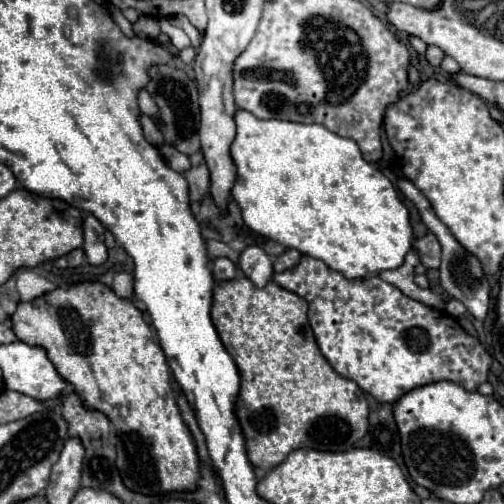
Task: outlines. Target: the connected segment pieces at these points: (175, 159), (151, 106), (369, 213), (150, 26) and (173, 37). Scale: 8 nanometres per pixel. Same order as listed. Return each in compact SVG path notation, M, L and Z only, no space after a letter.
M160 146L160 152L164 156L164 160L176 170L176 172L184 172L186 168L190 168L190 162L188 162L188 156L178 152L176 148L170 148L170 146Z
M141 89L138 93L138 105L140 111L147 116L154 116L159 114L159 108L150 96L150 94L146 91L146 89Z
M242 108L236 110L234 122L236 136L230 146L230 156L236 164L236 182L230 196L240 206L248 228L286 248L296 248L302 254L322 260L346 278L378 274L398 268L404 262L406 252L412 248L408 210L398 200L392 182L362 158L354 140L342 138L322 124L260 120Z
M140 16L138 22L132 24L134 32L138 38L150 38L150 40L156 40L160 36L160 24L154 16Z
M170 26L170 34L166 34L166 36L170 38L170 42L172 42L178 50L190 46L190 38L188 38L186 32L184 32L182 28L178 28L178 26Z

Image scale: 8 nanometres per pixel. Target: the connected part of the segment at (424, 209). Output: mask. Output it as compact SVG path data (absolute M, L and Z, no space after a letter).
M404 178L398 180L398 188L400 188L400 192L402 192L406 198L410 198L410 200L416 204L416 208L418 208L418 212L420 212L420 216L422 216L422 222L428 226L428 230L430 230L432 234L436 234L436 238L438 238L438 242L440 242L440 246L442 246L442 264L440 264L440 284L442 284L442 288L444 288L452 298L460 300L476 320L484 320L486 314L488 314L488 308L490 308L490 284L488 284L488 278L486 278L486 274L484 274L484 270L482 270L480 260L478 260L474 254L470 254L470 252L452 236L452 232L446 228L446 224L442 224L442 222L438 220L438 216L434 214L434 210L432 210L432 206L430 206L430 202L426 200L426 196L424 196L422 192L418 192L418 188L416 188L410 180L404 180Z

